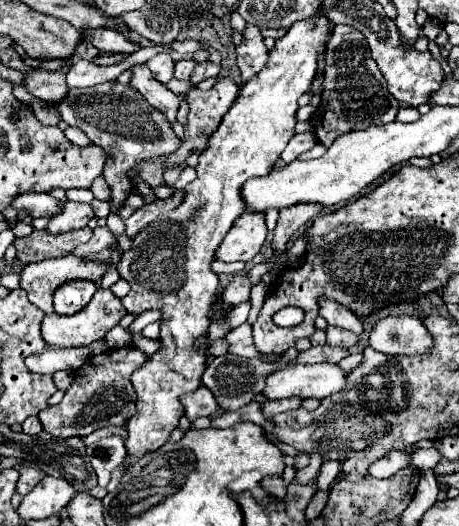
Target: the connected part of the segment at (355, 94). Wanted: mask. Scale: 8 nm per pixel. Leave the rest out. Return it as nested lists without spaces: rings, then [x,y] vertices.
[[[336,25],[327,42],[327,58],[325,58],[325,84],[321,94],[319,114],[311,116],[311,124],[319,144],[329,148],[337,136],[345,132],[379,126],[393,122],[399,110],[399,102],[389,96],[383,74],[377,64],[371,60],[369,46],[365,44],[365,36],[352,26]]]

